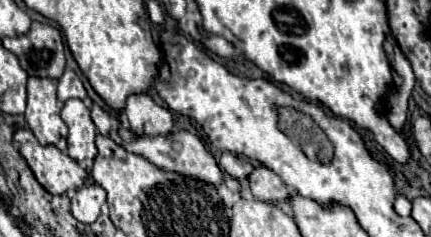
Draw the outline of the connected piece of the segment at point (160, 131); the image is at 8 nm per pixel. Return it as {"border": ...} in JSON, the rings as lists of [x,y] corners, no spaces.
{"border":[[[137,94],[127,98],[125,114],[135,134],[147,136],[169,136],[173,132],[173,114],[155,104],[149,94]]]}

